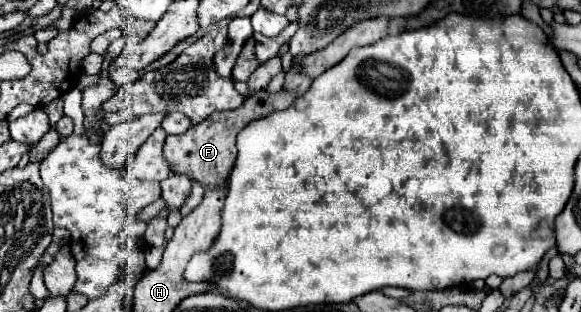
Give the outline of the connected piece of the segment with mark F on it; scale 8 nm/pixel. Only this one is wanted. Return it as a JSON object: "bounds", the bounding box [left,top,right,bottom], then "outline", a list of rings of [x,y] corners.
{"bounds":[164,90,296,186],"outline":[[[260,90],[252,96],[248,96],[238,110],[210,114],[210,118],[190,126],[188,132],[178,134],[178,136],[168,136],[166,144],[164,144],[164,156],[172,164],[172,172],[184,172],[192,180],[202,182],[204,186],[222,184],[228,178],[228,174],[234,166],[234,160],[236,160],[238,132],[252,120],[258,120],[258,118],[262,118],[270,112],[276,112],[276,110],[288,108],[294,100],[296,100],[296,94],[288,92],[288,90],[280,90],[274,94],[270,94],[268,90]]]}

